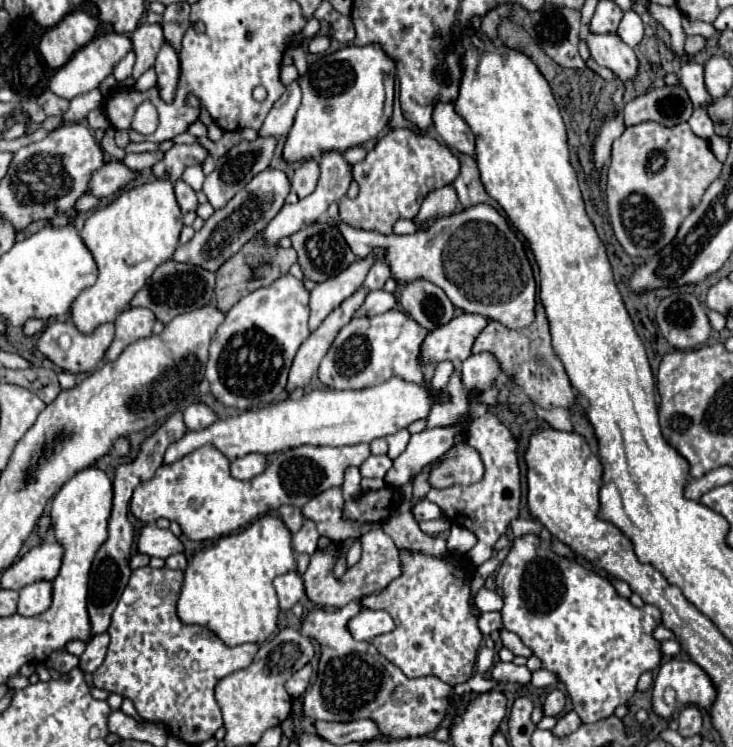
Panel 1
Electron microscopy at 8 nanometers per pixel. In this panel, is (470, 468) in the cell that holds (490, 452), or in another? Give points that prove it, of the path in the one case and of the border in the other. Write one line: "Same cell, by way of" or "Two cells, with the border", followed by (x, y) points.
Two cells, with the border (430, 488), (445, 489), (458, 485), (471, 485), (483, 479), (485, 465), (481, 460), (479, 451), (469, 444), (466, 433)

